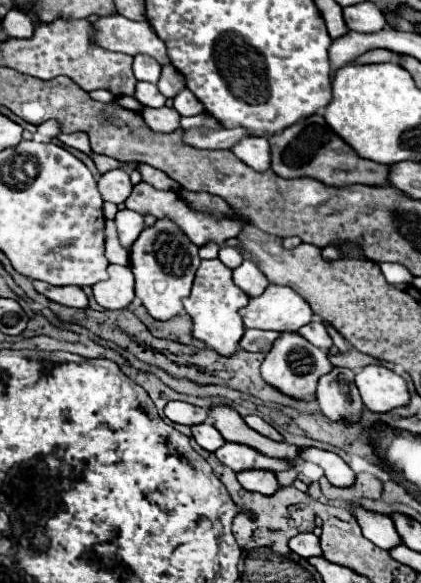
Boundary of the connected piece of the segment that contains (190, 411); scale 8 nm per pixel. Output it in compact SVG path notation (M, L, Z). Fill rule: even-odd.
M169 401L169 403L165 405L165 415L167 415L167 419L173 421L173 423L191 427L191 425L197 425L197 423L205 423L207 411L201 409L201 407L183 403L183 401Z

